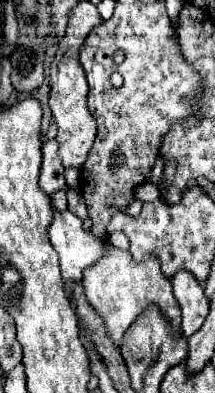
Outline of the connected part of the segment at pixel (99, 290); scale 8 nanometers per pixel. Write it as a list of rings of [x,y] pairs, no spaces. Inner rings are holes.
[[[111,246],[109,252],[101,260],[97,260],[91,268],[85,268],[83,292],[89,300],[89,304],[99,312],[99,316],[103,316],[107,320],[107,332],[111,332],[111,340],[115,340],[115,346],[121,346],[121,338],[123,338],[125,330],[145,310],[147,304],[157,304],[161,308],[161,312],[175,326],[175,332],[180,330],[181,310],[173,296],[171,280],[161,272],[159,260],[155,256],[149,256],[145,260],[137,262],[131,256],[131,252]]]

